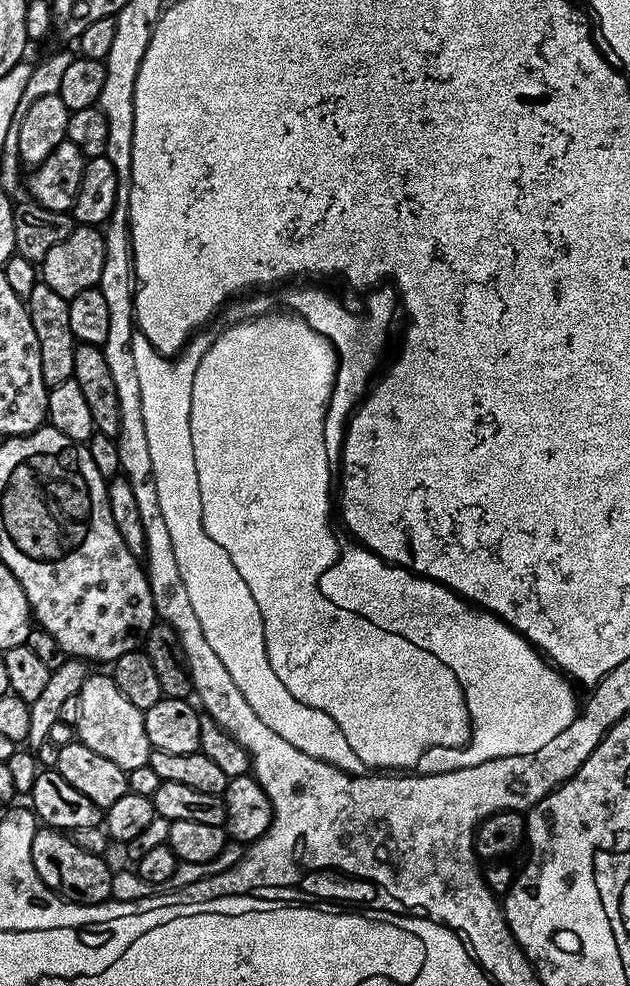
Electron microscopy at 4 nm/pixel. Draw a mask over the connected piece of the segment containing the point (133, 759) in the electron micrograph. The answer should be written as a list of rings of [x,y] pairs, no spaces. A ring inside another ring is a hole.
[[[89,675],[88,681],[80,691],[80,715],[75,722],[75,735],[79,743],[90,746],[90,750],[102,754],[102,758],[122,766],[124,772],[134,770],[138,766],[148,763],[148,754],[152,751],[150,742],[146,738],[143,711],[118,690],[111,675]]]

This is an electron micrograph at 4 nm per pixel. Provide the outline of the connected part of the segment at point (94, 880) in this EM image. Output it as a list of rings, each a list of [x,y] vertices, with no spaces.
[[[37,827],[30,853],[41,882],[71,904],[103,904],[111,897],[113,869],[108,868],[107,859],[78,846],[67,831]]]

